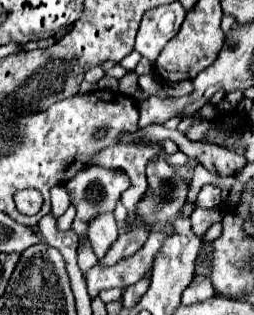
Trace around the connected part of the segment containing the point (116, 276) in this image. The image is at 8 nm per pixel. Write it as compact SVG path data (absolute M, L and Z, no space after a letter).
M170 225L168 227L162 227L160 231L152 231L148 241L144 243L144 247L122 259L118 265L112 265L112 267L102 267L102 265L94 265L88 273L86 273L86 285L88 285L88 293L92 297L98 295L98 291L102 289L110 289L110 287L128 287L128 285L134 285L142 279L142 273L148 273L150 267L152 267L152 261L154 261L154 255L156 251L162 247L164 239L170 235Z

